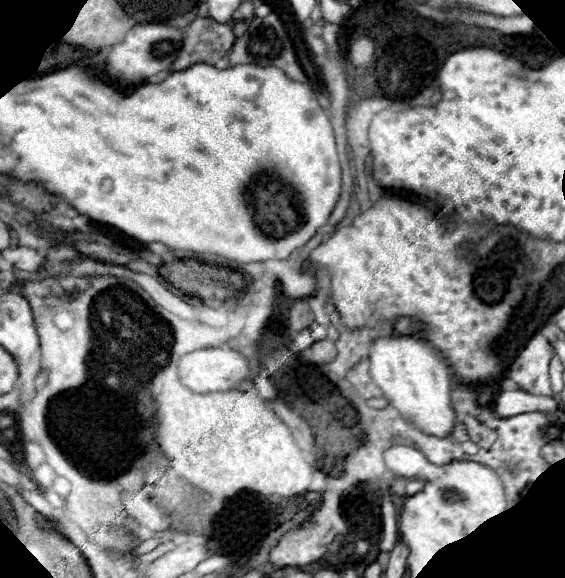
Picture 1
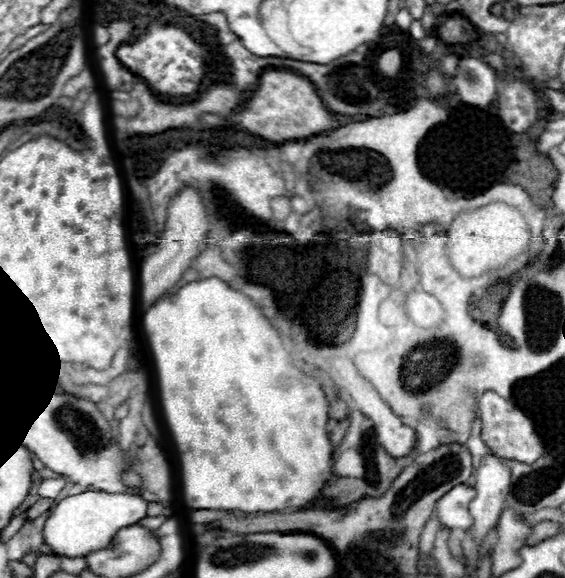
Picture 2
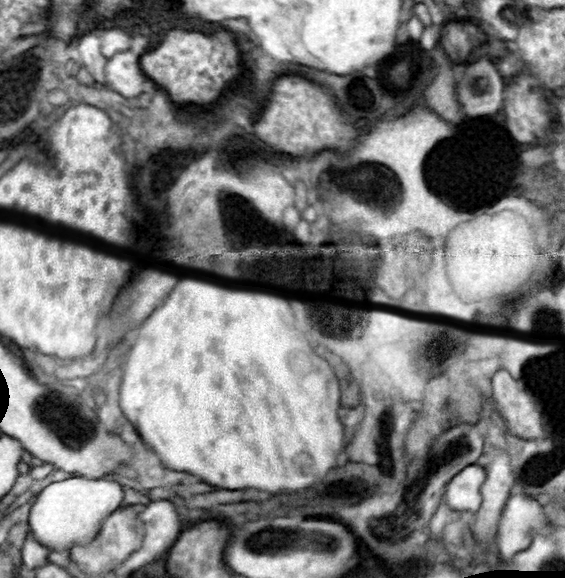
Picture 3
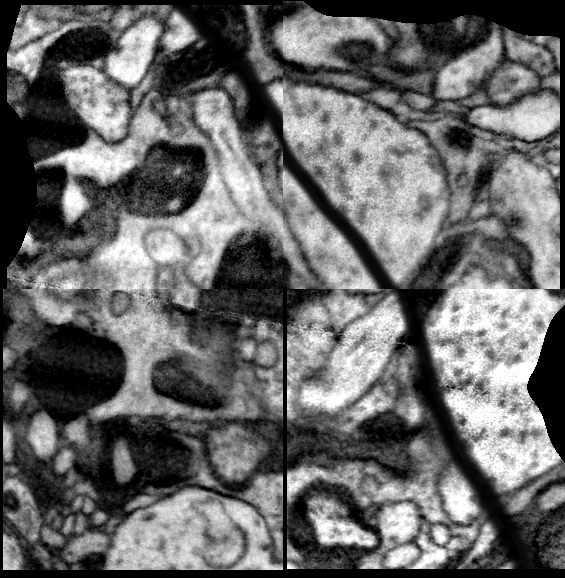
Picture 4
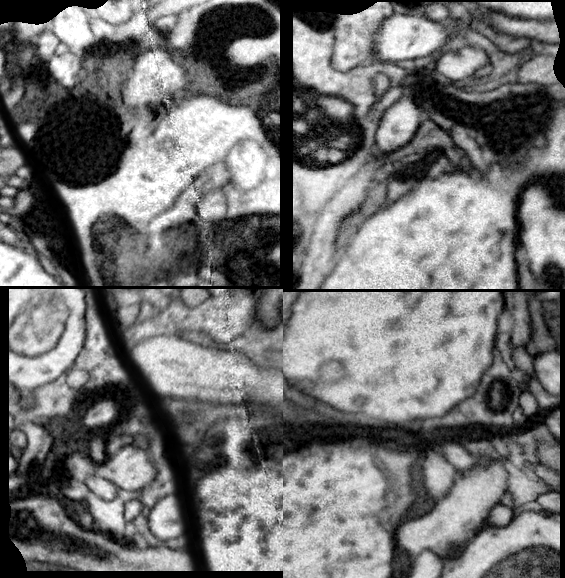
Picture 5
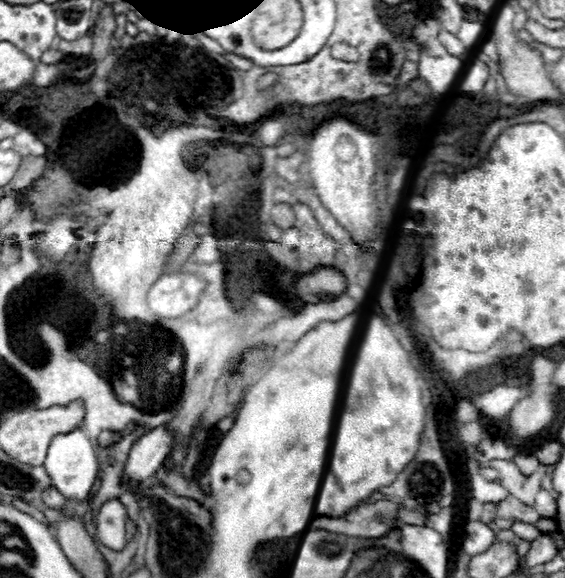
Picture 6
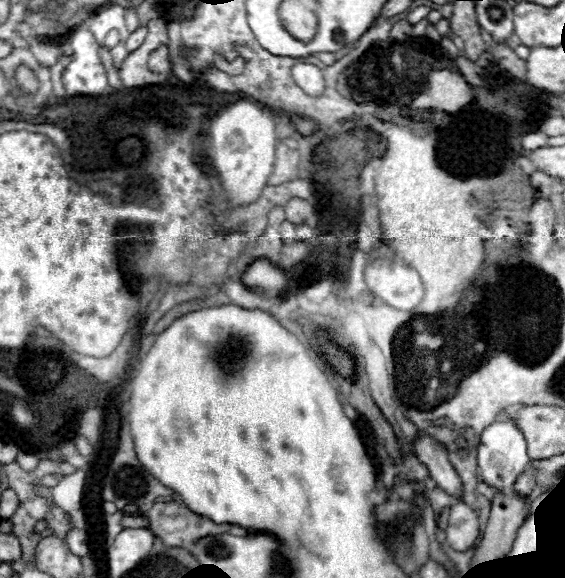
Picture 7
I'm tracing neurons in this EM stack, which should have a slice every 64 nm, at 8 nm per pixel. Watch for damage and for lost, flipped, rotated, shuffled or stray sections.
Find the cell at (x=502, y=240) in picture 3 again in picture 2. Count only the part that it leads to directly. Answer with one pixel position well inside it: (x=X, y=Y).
(x=487, y=239)

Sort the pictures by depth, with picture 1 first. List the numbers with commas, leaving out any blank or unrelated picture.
1, 7, 6, 5, 4, 2, 3

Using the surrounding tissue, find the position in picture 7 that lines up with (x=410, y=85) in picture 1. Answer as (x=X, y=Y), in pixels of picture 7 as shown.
(x=50, y=352)

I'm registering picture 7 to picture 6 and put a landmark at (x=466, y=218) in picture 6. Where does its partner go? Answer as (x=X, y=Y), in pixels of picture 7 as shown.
(x=81, y=225)

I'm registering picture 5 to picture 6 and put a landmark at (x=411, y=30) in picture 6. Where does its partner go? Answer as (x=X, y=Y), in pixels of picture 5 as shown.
(x=78, y=448)

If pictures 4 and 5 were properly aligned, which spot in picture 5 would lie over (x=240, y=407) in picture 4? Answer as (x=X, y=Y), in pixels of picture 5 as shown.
(x=131, y=299)

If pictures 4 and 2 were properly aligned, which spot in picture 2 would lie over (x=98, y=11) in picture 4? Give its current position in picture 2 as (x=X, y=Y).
(x=534, y=516)

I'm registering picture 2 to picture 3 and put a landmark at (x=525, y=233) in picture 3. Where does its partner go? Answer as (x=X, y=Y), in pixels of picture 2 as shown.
(x=522, y=216)

